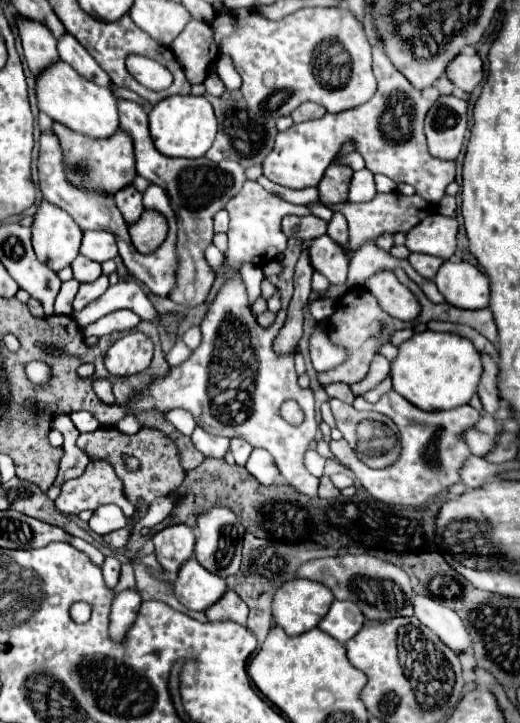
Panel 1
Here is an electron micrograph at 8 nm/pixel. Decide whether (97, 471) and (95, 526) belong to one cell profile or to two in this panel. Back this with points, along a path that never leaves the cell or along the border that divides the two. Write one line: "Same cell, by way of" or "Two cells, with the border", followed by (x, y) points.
Two cells, with the border (93, 513), (100, 506), (115, 504), (118, 508), (122, 509), (124, 516), (128, 519)

